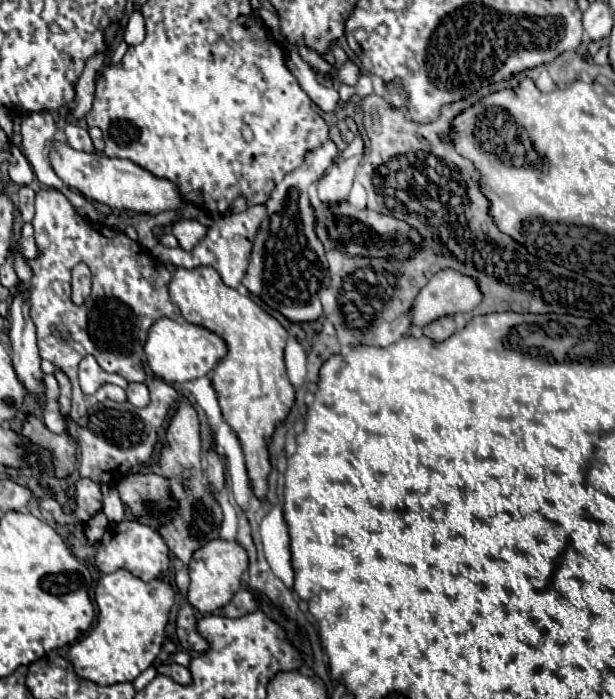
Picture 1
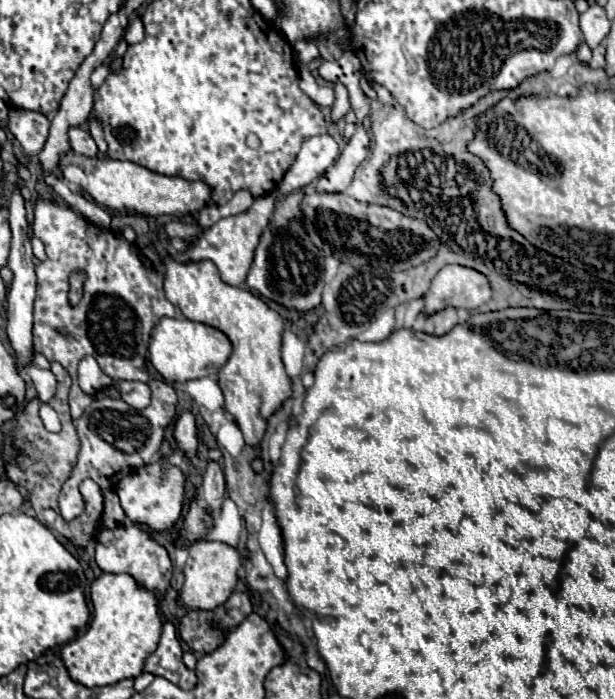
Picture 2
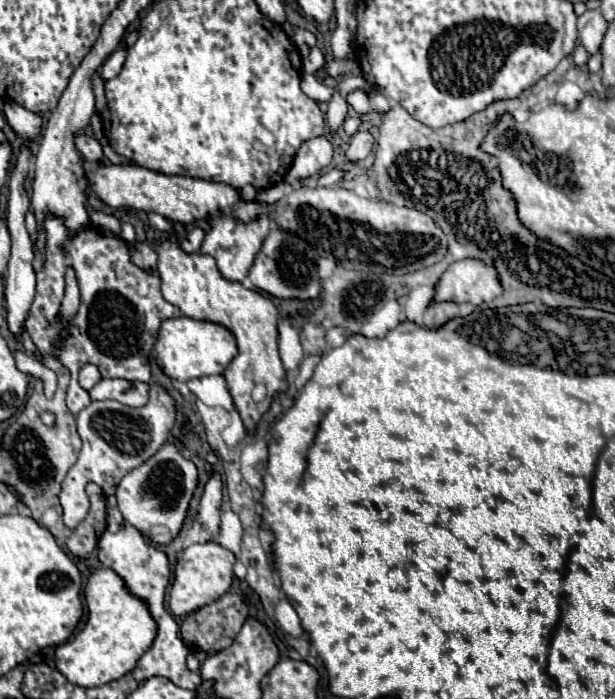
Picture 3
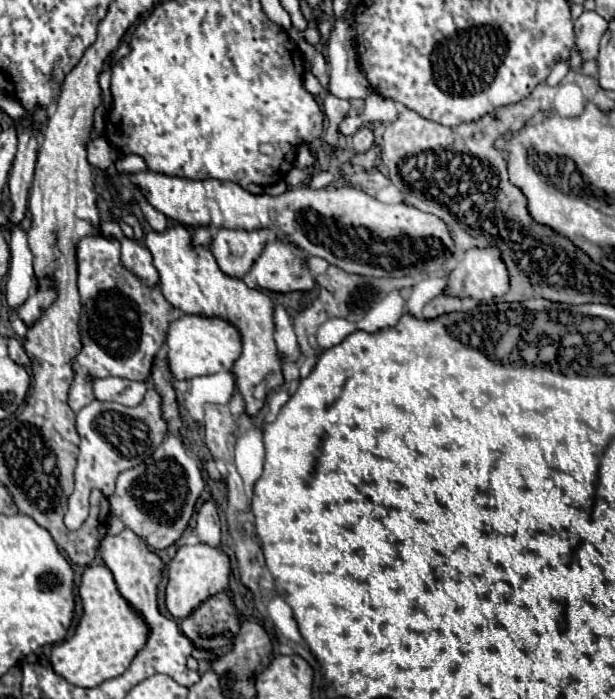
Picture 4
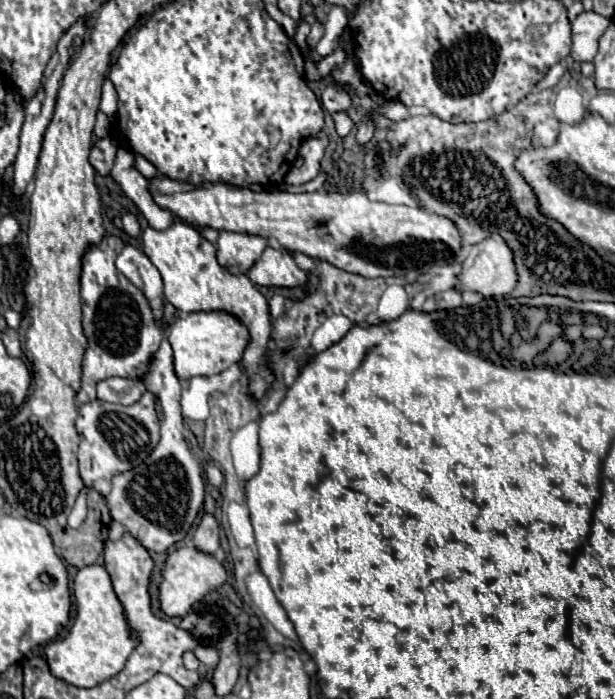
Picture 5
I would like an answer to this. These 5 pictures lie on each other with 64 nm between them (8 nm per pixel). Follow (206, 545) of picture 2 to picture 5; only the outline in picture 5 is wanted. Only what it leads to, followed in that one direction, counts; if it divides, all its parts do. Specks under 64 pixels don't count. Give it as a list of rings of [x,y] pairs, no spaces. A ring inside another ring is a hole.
[[[182,546],[174,550],[164,566],[164,578],[160,584],[160,606],[166,616],[182,618],[186,616],[194,604],[202,602],[206,594],[218,590],[226,582],[226,568],[212,554],[202,552],[198,548]]]

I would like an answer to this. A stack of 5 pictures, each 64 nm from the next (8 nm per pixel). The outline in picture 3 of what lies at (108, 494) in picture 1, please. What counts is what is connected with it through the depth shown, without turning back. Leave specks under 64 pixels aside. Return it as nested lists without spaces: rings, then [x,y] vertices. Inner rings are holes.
[[[106,496],[106,512],[108,512],[106,528],[108,528],[110,532],[116,532],[116,530],[122,526],[124,518],[122,518],[118,506],[116,506],[116,498],[114,498],[114,496]]]

